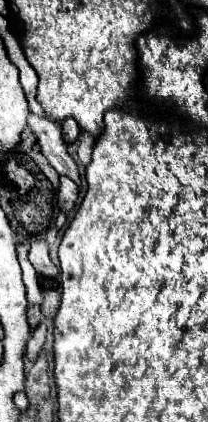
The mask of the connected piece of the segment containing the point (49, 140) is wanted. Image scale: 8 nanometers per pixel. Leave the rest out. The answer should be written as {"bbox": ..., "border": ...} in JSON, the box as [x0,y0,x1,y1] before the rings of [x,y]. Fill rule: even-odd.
{"bbox":[28,114,80,186],"border":[[[36,114],[28,116],[28,128],[36,136],[42,154],[48,158],[48,162],[54,166],[54,170],[60,176],[68,176],[80,186],[80,172],[74,162],[74,158],[68,154],[68,144],[62,138],[62,128],[50,120],[36,118]]]}

